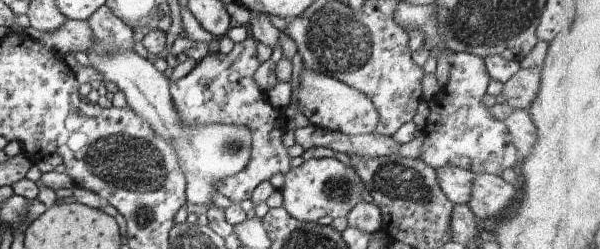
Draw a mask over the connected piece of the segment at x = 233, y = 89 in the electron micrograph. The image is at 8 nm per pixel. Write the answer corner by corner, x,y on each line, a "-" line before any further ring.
248,36
244,41
234,43
234,47
226,56
222,54
208,54
196,62
196,66
184,77
169,80
172,104
186,126
204,127
206,124
222,122
222,124
236,124
244,126
252,134
252,154
250,162
244,170
218,180
214,186
222,196
241,203
250,199
256,186
264,180
270,180
274,174
285,175
290,172
290,158
288,148
282,144
282,134
287,132
283,111
273,108
268,102
267,95
258,90
253,74
261,62
258,60
257,40

